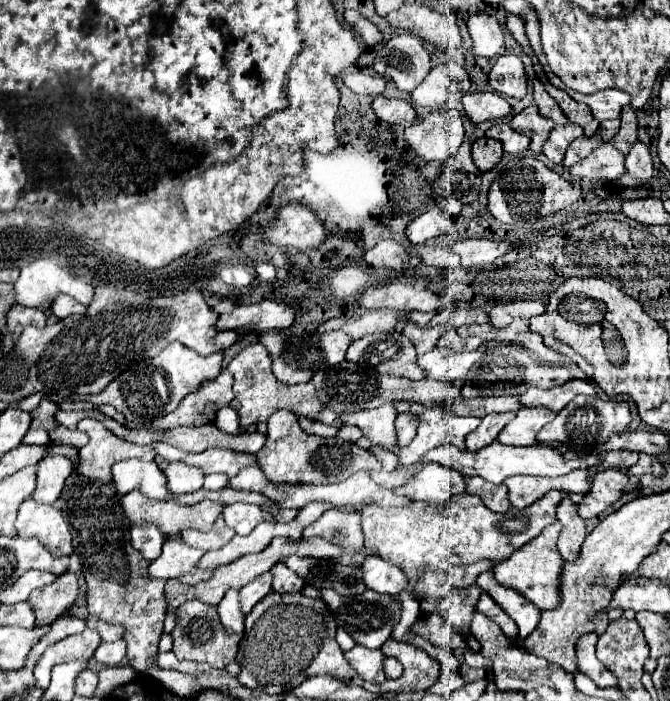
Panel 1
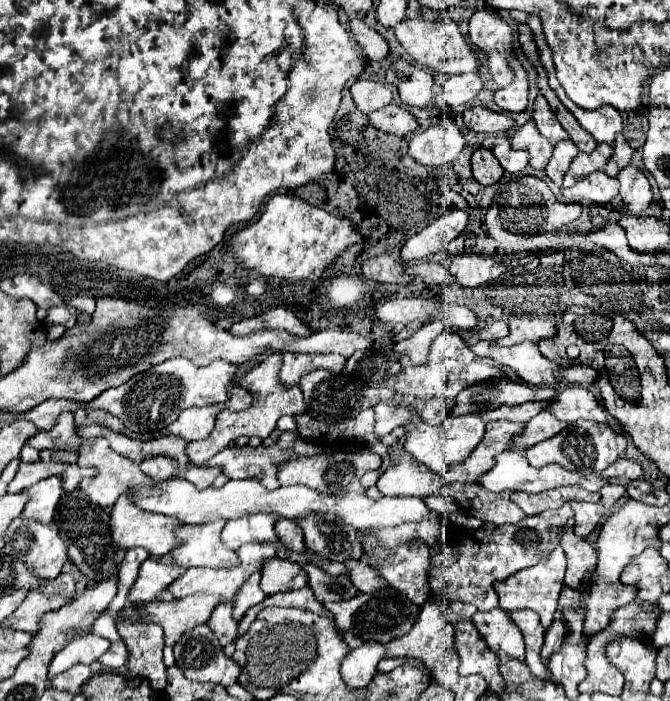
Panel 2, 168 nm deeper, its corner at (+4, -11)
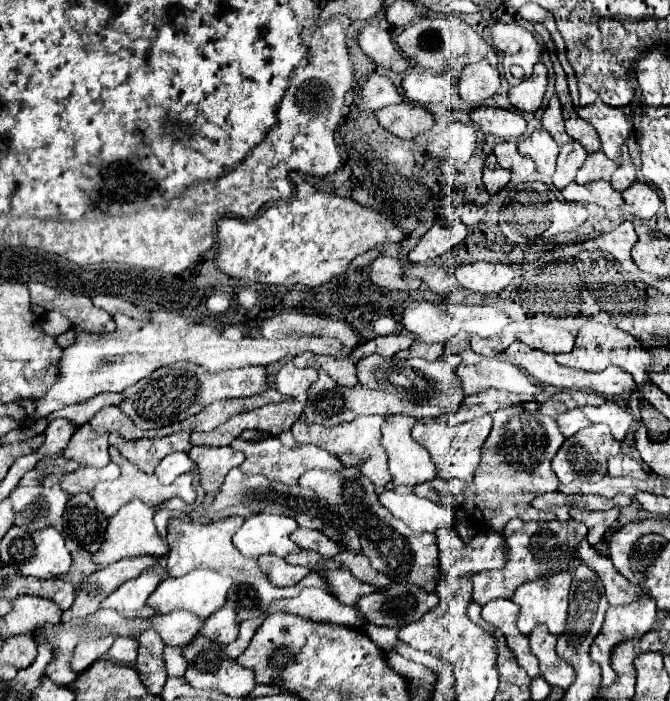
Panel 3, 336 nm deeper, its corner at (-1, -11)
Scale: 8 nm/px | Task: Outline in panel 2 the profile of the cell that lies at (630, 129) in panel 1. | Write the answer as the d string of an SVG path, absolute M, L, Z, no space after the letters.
M618 135L614 141L614 153L612 153L610 161L606 163L606 173L610 177L616 177L630 163L630 157L632 157L632 151L630 151L628 141L624 139L624 135Z

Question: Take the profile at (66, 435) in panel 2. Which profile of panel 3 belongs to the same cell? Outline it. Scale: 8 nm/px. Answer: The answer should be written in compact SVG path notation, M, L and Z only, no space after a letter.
M89 423L79 425L61 455L67 457L67 459L75 459L75 461L79 461L81 465L105 467L105 465L109 463L107 433L103 433L103 435L95 433L95 431L89 427Z

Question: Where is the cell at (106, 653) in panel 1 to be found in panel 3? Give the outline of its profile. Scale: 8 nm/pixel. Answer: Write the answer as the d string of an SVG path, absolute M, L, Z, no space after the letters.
M117 637L111 651L109 651L109 657L113 661L117 661L117 663L133 665L135 657L137 657L137 639L133 639L133 637Z

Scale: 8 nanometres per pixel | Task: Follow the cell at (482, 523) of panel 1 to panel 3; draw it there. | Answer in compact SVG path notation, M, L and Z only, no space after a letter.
M511 519L505 529L501 531L503 539L507 543L507 557L505 565L497 571L481 571L471 576L473 582L472 600L479 605L487 605L489 601L503 597L511 599L513 591L531 579L541 579L543 575L553 575L555 571L569 569L571 551L575 549L575 543L587 535L587 527L581 521L569 519L569 521L521 521Z

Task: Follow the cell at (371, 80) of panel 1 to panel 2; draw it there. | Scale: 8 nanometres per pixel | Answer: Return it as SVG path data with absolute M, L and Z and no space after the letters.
M358 79L350 87L350 93L352 93L356 107L362 113L378 111L378 107L384 107L392 101L390 87L386 83L378 83L378 81L370 81L370 79Z

